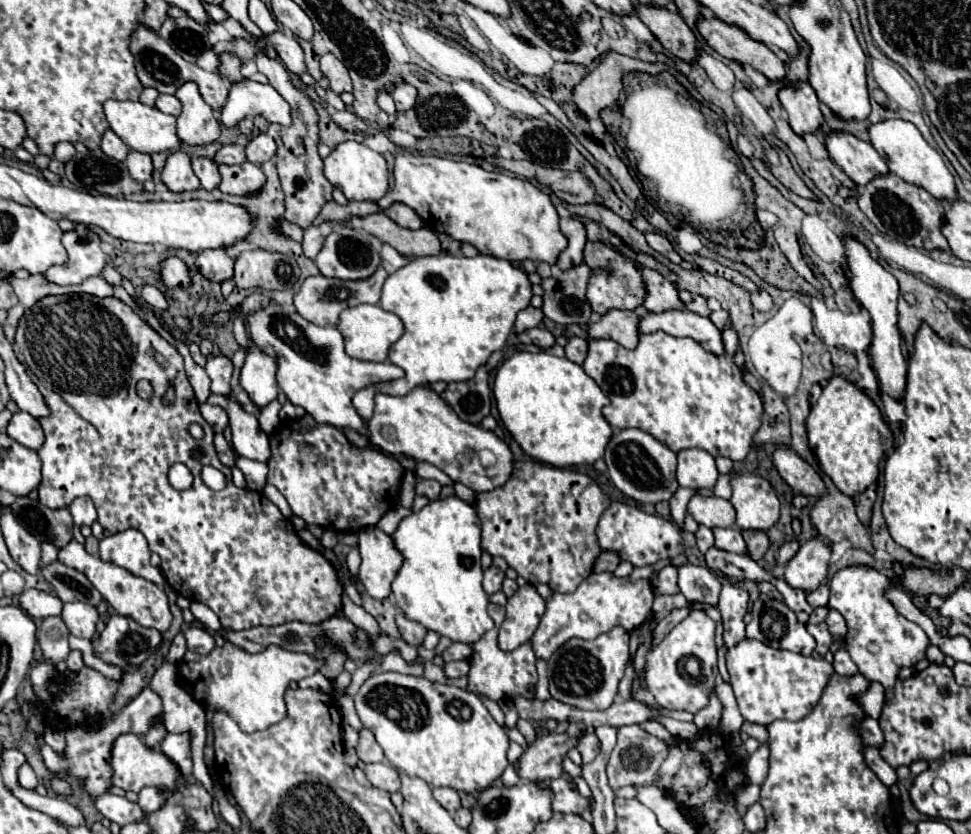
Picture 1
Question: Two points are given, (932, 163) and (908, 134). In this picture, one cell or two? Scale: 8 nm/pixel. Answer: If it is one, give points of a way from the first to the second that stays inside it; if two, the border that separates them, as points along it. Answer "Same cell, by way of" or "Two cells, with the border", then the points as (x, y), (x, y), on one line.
Same cell, by way of (924, 150)

